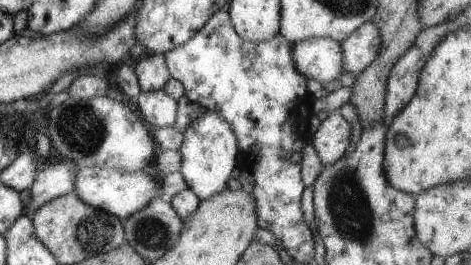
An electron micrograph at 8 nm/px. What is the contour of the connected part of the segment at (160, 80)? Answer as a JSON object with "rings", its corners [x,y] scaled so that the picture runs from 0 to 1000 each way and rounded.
{"rings":[[[329,196],[306,200],[282,242],[299,347],[346,340],[363,283],[350,238],[350,208]]]}

